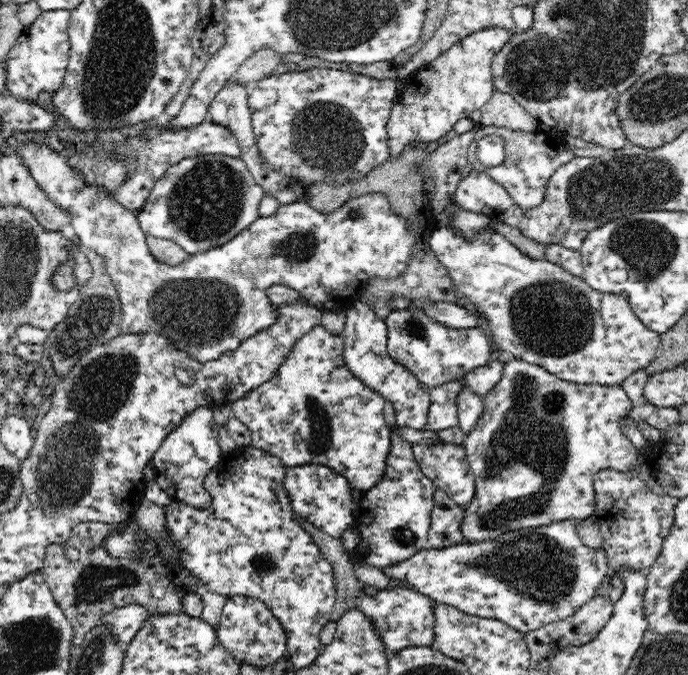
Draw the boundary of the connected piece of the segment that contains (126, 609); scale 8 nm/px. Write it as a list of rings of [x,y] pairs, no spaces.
[[[128,605],[115,608],[112,612],[100,617],[99,624],[105,624],[112,633],[112,638],[125,651],[132,642],[134,635],[140,630],[142,623],[152,616],[146,607]]]

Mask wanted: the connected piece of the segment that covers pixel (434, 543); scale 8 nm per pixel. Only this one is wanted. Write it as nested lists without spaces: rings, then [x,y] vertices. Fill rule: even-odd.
[[[435,489],[428,548],[443,549],[465,541],[460,530],[465,509],[458,506],[443,490]]]

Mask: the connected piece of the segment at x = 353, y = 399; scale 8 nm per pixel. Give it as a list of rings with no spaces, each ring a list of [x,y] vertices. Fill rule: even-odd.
[[[321,325],[312,328],[296,342],[268,382],[262,382],[256,390],[232,402],[230,408],[231,415],[248,427],[254,448],[278,457],[287,467],[307,464],[332,467],[348,479],[353,489],[364,492],[374,488],[384,478],[392,427],[383,417],[386,400],[360,382],[345,365],[343,338],[344,336],[330,334]]]

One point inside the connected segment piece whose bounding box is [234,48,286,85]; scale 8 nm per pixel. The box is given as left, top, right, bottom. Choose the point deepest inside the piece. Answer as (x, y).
(262, 64)

